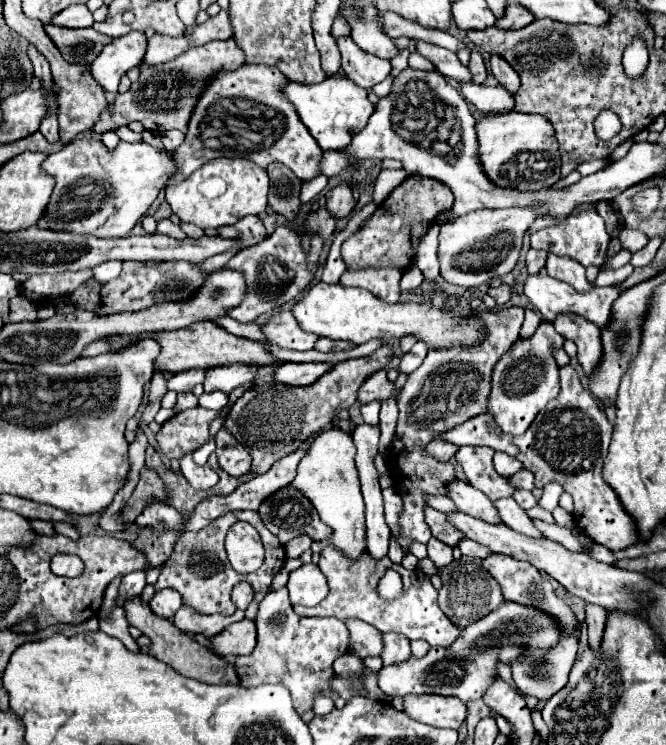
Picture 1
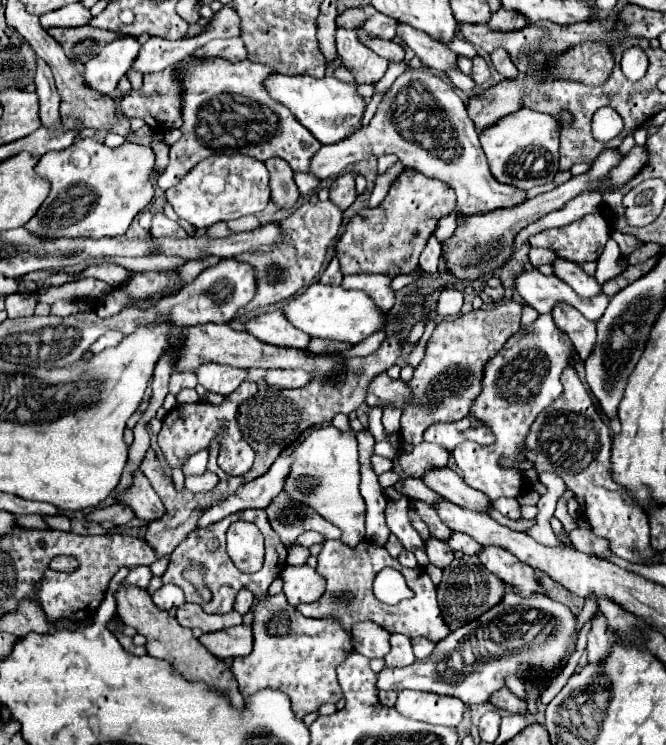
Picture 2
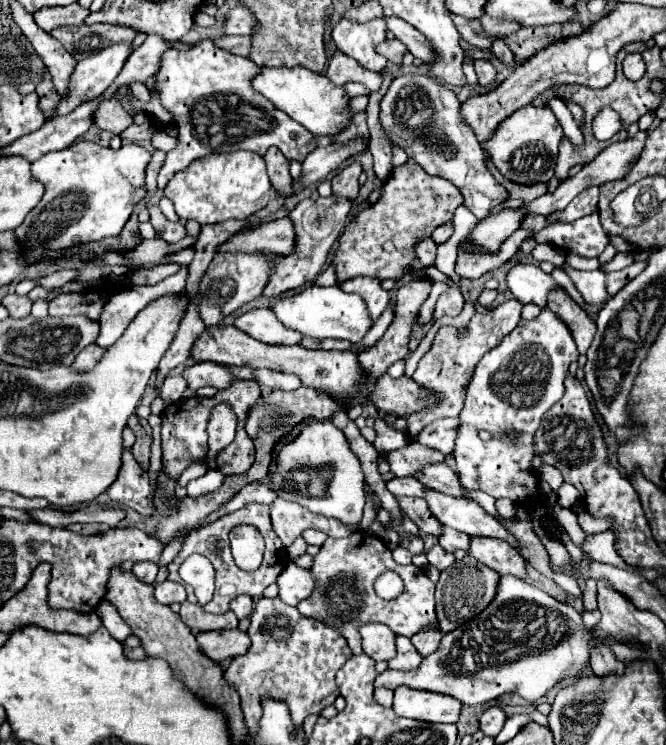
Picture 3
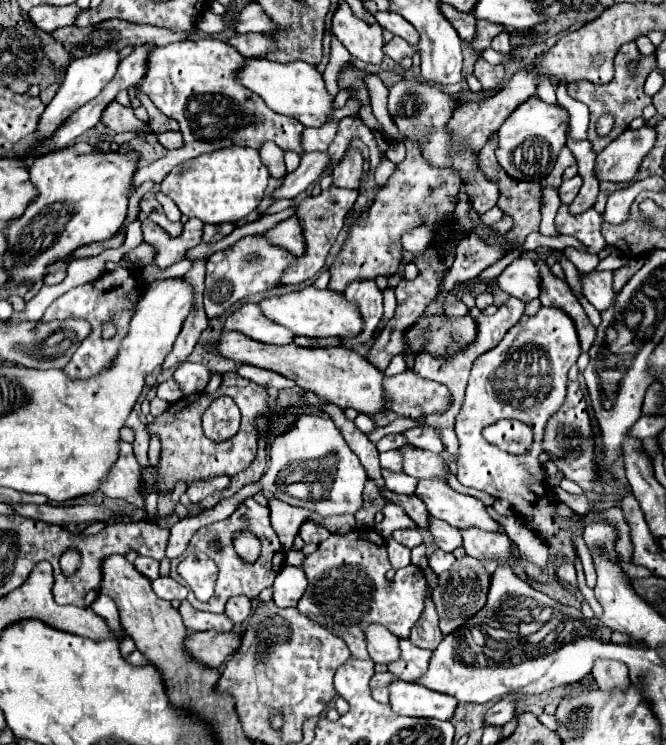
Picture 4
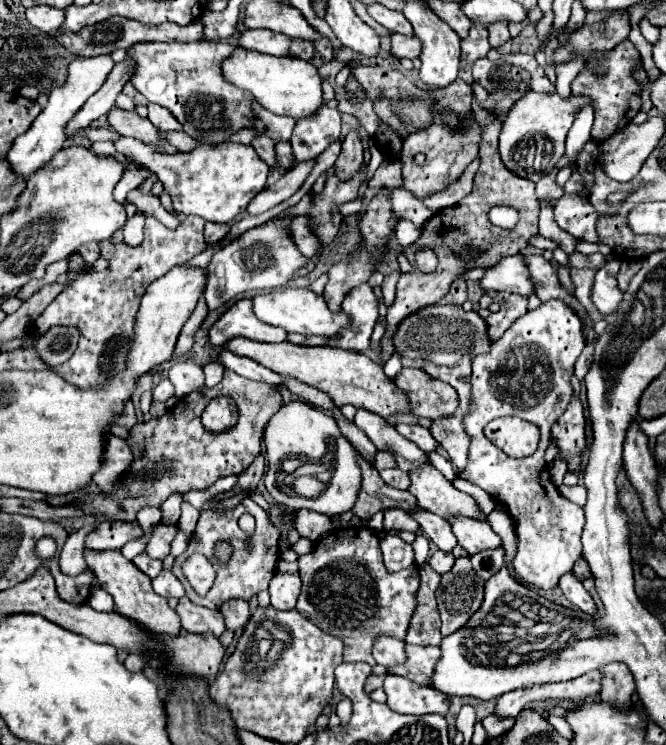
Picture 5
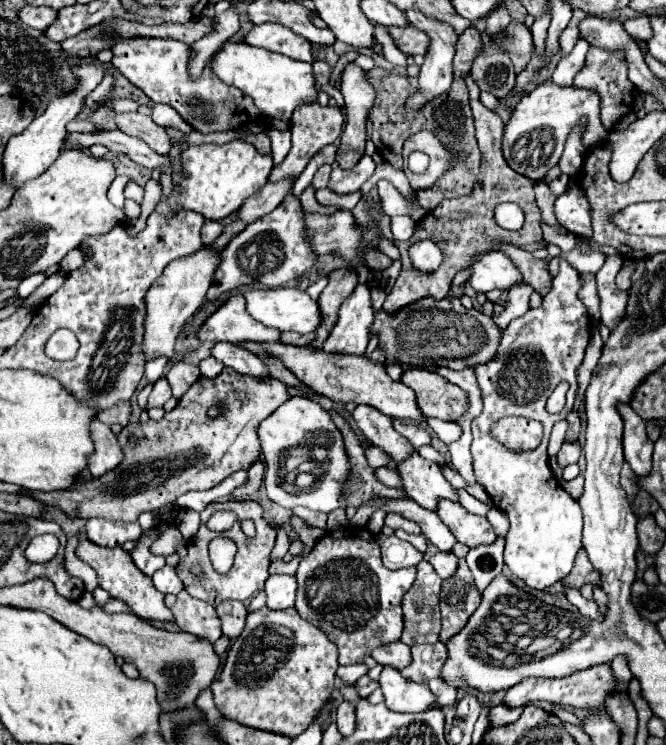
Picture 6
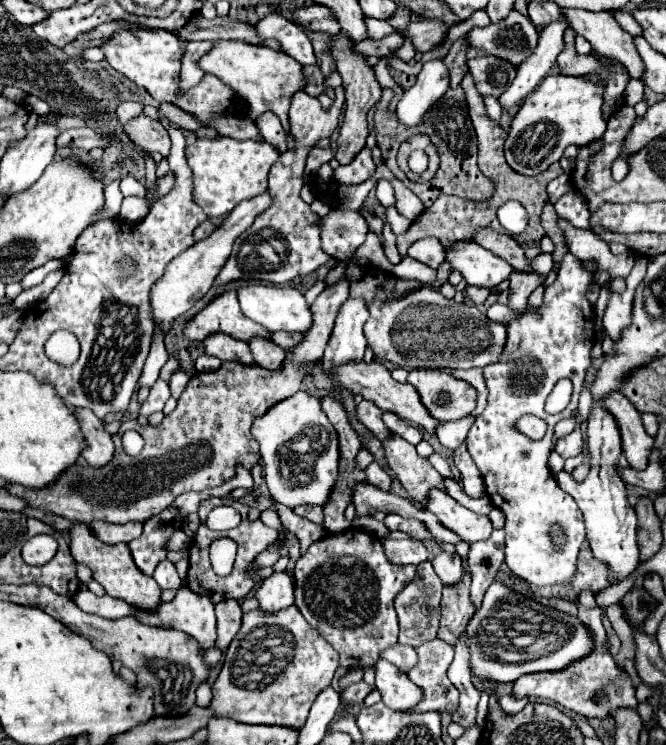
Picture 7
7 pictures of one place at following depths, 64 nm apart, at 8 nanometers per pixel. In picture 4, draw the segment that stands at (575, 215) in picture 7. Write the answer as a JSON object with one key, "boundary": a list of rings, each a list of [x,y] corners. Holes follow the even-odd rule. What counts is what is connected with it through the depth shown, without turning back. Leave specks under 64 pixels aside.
{"boundary":[[[564,204],[560,206],[558,216],[554,220],[558,234],[574,236],[590,254],[598,254],[600,250],[606,248],[606,240],[600,232],[600,224],[602,224],[602,216],[594,208],[590,208],[580,216],[572,216],[568,212],[568,206]]]}

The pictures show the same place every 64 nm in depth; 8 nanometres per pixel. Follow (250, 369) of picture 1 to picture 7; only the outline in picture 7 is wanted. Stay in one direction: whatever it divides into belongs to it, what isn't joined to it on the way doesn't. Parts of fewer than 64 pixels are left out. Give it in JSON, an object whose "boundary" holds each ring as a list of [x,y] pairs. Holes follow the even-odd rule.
{"boundary":[[[178,366],[178,370],[172,374],[172,380],[168,382],[170,390],[172,390],[172,398],[180,398],[180,394],[184,392],[190,378],[192,378],[192,374],[188,374],[182,366]]]}

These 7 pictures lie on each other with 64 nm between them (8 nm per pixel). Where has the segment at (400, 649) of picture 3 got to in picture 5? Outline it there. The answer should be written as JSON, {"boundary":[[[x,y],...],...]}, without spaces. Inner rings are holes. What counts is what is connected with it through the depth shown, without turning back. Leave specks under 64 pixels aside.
{"boundary":[[[406,644],[406,662],[388,668],[388,672],[400,672],[400,676],[408,680],[418,680],[418,684],[430,684],[430,676],[438,658],[440,648]]]}

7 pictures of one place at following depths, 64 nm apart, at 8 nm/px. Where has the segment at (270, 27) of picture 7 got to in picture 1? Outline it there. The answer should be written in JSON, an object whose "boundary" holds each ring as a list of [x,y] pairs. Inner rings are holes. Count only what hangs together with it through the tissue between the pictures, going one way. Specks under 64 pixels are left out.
{"boundary":[[[232,38],[190,48],[188,52],[180,54],[176,60],[170,60],[168,64],[148,66],[142,62],[140,78],[132,82],[128,92],[116,94],[114,102],[100,114],[92,130],[114,132],[120,126],[128,126],[132,120],[138,120],[146,130],[154,134],[164,134],[166,130],[172,130],[172,128],[186,132],[188,120],[192,118],[192,106],[196,106],[196,100],[200,100],[200,92],[204,92],[202,88],[204,84],[208,84],[210,76],[214,76],[216,72],[236,70],[240,68],[240,64],[244,64],[244,54]]]}

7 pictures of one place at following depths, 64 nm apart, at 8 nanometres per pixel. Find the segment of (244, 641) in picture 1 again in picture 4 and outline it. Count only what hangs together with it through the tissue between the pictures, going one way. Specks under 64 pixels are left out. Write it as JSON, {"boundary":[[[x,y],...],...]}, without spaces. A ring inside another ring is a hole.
{"boundary":[[[194,632],[186,640],[186,648],[194,660],[208,664],[210,668],[220,668],[222,662],[240,650],[242,638],[234,632]]]}

